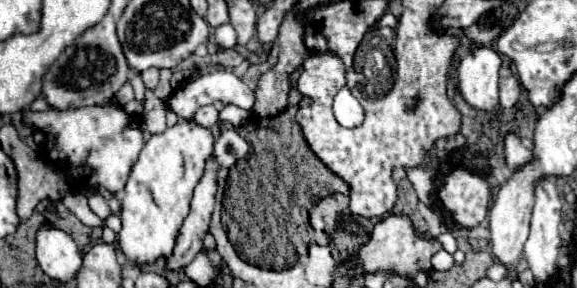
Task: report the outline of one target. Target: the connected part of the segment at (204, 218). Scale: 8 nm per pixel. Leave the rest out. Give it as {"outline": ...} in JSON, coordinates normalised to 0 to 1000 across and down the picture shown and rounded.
{"outline":[[[366,538],[355,566],[352,615],[345,622],[345,635],[338,649],[331,733],[314,788],[303,872],[296,892],[289,892],[289,934],[307,941],[307,934],[328,920],[338,899],[338,885],[352,865],[352,823],[362,802],[366,740],[373,719],[376,608],[380,608],[380,573],[373,559],[373,538]]]}

